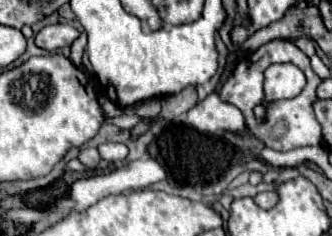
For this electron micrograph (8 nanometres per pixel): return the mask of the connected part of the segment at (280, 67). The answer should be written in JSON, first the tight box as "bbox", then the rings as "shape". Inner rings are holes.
{"bbox":[265,64,305,98],"shape":[[[273,64],[265,70],[265,98],[293,98],[305,86],[305,76],[293,64]]]}

